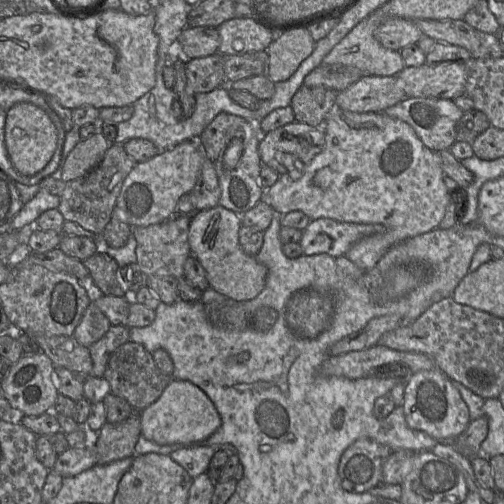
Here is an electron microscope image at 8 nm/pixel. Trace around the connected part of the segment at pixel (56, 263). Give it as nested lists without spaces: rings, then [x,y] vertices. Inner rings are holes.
[[[60,248],[44,253],[33,253],[30,250],[24,250],[21,254],[27,255],[25,261],[32,261],[51,271],[63,272],[76,277],[88,291],[91,291],[94,286],[83,261],[67,256]]]

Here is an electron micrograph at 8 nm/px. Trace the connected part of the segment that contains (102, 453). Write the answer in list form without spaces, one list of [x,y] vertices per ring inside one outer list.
[[[140,412],[133,414],[120,423],[106,422],[97,432],[97,464],[104,465],[135,455],[134,448],[141,435]]]

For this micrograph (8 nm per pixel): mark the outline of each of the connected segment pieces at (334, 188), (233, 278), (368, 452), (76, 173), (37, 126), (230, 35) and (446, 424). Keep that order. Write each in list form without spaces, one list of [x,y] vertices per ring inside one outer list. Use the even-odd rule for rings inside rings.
[[[334,108],[326,117],[323,123],[323,131],[325,134],[325,145],[323,150],[318,153],[312,161],[304,167],[302,177],[299,179],[292,179],[288,174],[279,176],[278,180],[270,188],[266,189],[264,199],[267,201],[276,213],[283,215],[291,211],[301,211],[311,220],[319,218],[329,218],[339,222],[357,223],[357,224],[374,224],[382,229],[374,235],[364,237],[355,243],[346,253],[346,257],[358,268],[364,272],[372,270],[384,254],[393,246],[404,242],[410,238],[425,234],[439,227],[442,221],[446,207],[449,203],[449,190],[444,184],[444,173],[440,165],[440,158],[438,152],[428,149],[423,142],[416,135],[413,128],[406,122],[392,118],[384,112],[366,112],[355,113],[339,108]]]
[[[220,204],[191,218],[188,241],[191,255],[202,265],[211,288],[235,301],[254,299],[265,287],[267,268],[245,254],[239,243],[241,217]]]
[[[358,438],[341,455],[340,483],[352,493],[369,491],[382,481],[383,465],[393,450],[373,439]]]
[[[100,132],[80,140],[62,166],[61,180],[67,183],[88,174],[102,161],[110,145]]]
[[[21,102],[8,112],[5,121],[5,146],[14,168],[22,175],[33,176],[51,160],[56,147],[57,129],[47,113],[40,107]]]
[[[232,18],[217,27],[220,36],[218,53],[240,56],[266,51],[274,36],[253,18]]]
[[[440,369],[422,370],[412,375],[405,384],[404,403],[407,425],[420,430],[438,442],[451,442],[470,423],[469,409],[452,380]]]

